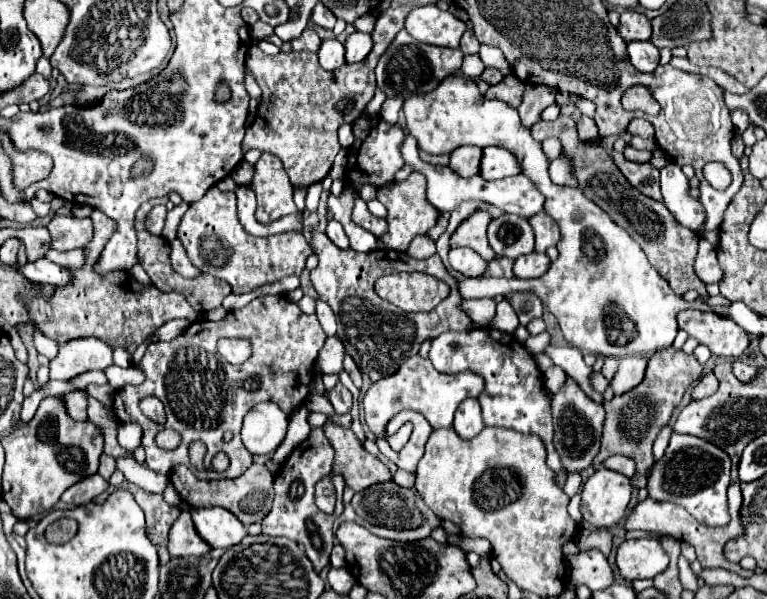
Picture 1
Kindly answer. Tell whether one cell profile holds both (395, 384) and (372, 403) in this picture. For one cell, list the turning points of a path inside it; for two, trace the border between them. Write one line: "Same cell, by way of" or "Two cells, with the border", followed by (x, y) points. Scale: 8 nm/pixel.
Same cell, by way of (384, 396)

